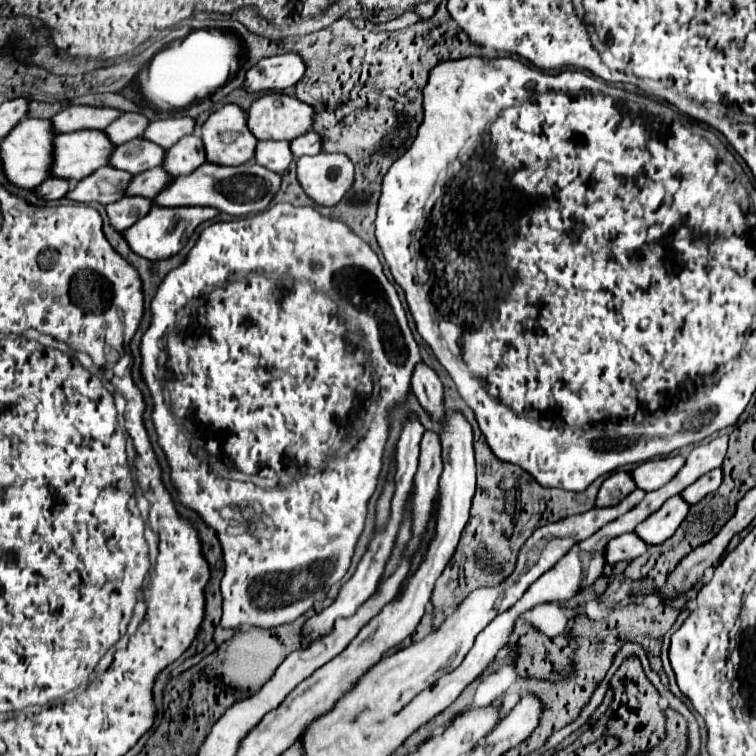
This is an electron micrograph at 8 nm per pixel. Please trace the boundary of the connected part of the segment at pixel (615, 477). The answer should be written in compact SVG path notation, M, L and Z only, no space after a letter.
M616 471L602 483L598 497L596 497L596 507L612 507L612 505L620 503L620 499L624 499L634 489L636 489L636 485L634 485L630 473Z

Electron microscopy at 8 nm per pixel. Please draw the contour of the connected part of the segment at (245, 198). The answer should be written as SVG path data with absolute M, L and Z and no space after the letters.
M252 161L240 165L240 167L222 167L222 165L212 165L204 163L200 169L196 169L192 175L176 177L164 191L160 191L152 203L160 207L190 207L190 205L206 205L214 207L218 211L224 211L234 217L244 217L252 213L264 211L276 191L280 189L280 175L272 173Z

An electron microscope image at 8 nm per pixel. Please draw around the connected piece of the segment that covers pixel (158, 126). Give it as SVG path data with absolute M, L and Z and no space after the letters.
M170 117L170 119L158 119L150 123L144 131L144 141L152 141L162 149L172 147L178 139L184 135L194 133L194 119L190 117Z

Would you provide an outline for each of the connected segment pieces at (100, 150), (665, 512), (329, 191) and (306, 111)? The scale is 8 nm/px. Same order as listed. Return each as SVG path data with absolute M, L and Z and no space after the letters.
M76 131L56 135L52 139L52 177L68 179L72 183L84 179L86 175L94 173L96 169L108 165L108 155L112 153L114 145L102 131Z
M676 495L668 499L668 503L664 503L664 507L656 511L656 515L644 519L644 523L640 523L640 527L636 527L634 533L648 545L664 543L680 527L680 523L688 515L688 509L688 503L684 503L682 497Z
M342 153L300 157L296 161L296 179L316 205L332 207L352 187L354 165Z
M270 93L252 103L252 107L248 111L248 129L252 131L252 135L256 135L258 141L268 141L268 139L292 141L294 137L300 137L310 131L312 117L314 117L314 109L310 105L306 105L294 97L288 97L288 95Z

